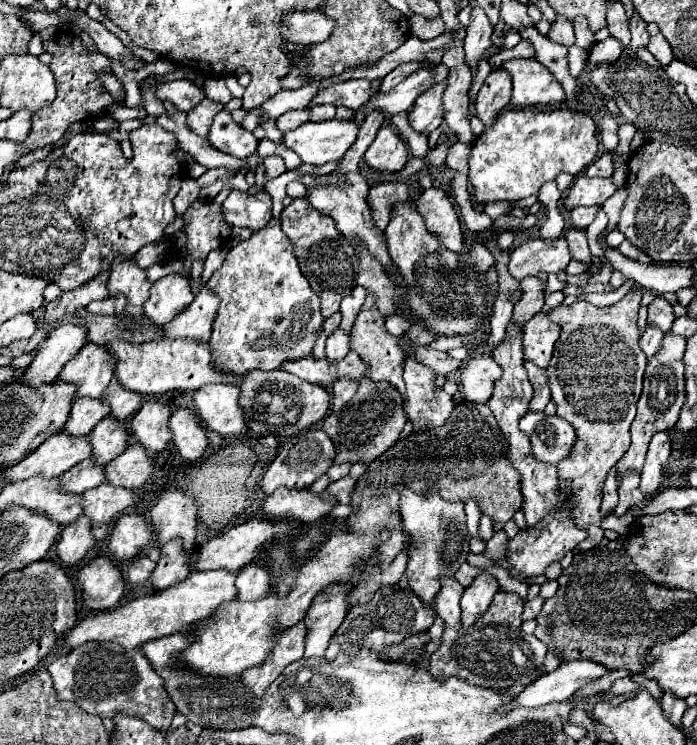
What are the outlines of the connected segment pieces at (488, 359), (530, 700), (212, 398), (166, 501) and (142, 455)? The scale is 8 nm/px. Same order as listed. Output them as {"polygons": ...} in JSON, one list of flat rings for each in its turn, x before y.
{"polygons":[[[478,354,470,358,460,374,464,396,472,402,486,402,492,396,492,386,500,374,502,368,490,354]],[[590,660,564,662,558,670,540,676,534,684,524,688,506,708,540,708,552,702,566,702,578,688,606,672,608,668,592,664]],[[208,384,194,392,194,406,206,428,222,434,236,436,246,432,242,408,238,404,240,388,234,384]],[[168,490,152,508,156,544,162,548,172,538,184,540,184,552,192,554,196,538,196,504,180,490]],[[138,444,128,446,104,468,106,482,122,488,140,488,152,474,152,458]]]}

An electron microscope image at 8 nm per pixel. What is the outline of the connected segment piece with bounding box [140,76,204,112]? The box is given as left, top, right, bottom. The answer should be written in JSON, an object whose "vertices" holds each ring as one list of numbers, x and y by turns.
{"vertices":[[148,76,140,82,142,90,152,90,158,100,170,100,174,102,182,112,190,112,202,98,204,92,202,88,196,88,188,80,172,80,172,82,162,82,156,76]]}

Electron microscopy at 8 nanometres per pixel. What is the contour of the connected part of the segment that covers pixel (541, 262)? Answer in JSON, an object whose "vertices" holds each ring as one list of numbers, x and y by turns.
{"vertices":[[564,238,556,240,528,240,522,246,514,248,508,262,508,272,522,280,528,276,538,276,540,272,558,272,564,270,570,260,568,244]]}

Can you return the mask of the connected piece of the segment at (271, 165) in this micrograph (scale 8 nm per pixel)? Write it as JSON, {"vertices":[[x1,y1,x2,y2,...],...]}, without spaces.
{"vertices":[[270,156,270,158,264,158,264,176,266,180,274,180,278,178,280,174,286,172,286,166,284,166,284,160,280,156]]}

